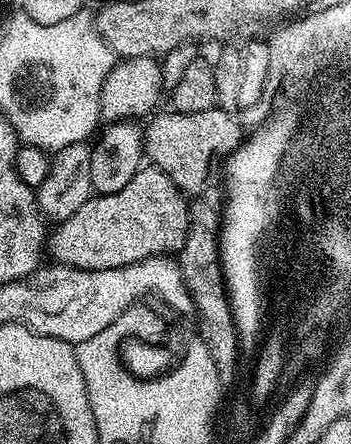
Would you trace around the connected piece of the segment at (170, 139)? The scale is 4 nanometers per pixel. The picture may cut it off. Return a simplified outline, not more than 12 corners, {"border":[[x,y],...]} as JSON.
{"border":[[232,111],[156,113],[146,161],[184,195],[212,189],[245,141]]}

